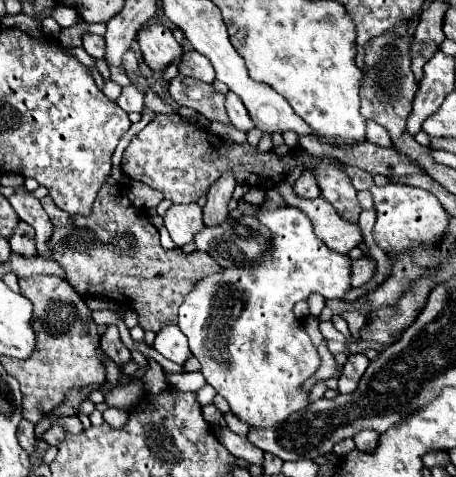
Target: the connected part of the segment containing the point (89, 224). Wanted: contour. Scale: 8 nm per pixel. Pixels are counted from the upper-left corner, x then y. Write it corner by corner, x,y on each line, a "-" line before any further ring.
104,183
102,189
98,191
92,213
86,219
60,211
58,207
54,207
54,201
48,195
42,199
42,207
44,207
44,211
48,213
48,217
54,223
54,233
50,237
50,247
54,249
52,257
66,271
70,285
84,297
102,297
102,295
106,295
108,299
112,299
116,303
132,307
138,313
138,325
144,331
158,333
164,325
176,323
178,307
184,303
184,299
192,291
194,283
198,283
198,279
204,279
206,275
220,269
220,265
204,251
194,251
194,253
186,255
178,247
176,249
164,249
160,245
158,229
150,223
146,211
136,209
128,201
126,189
122,189
120,185

